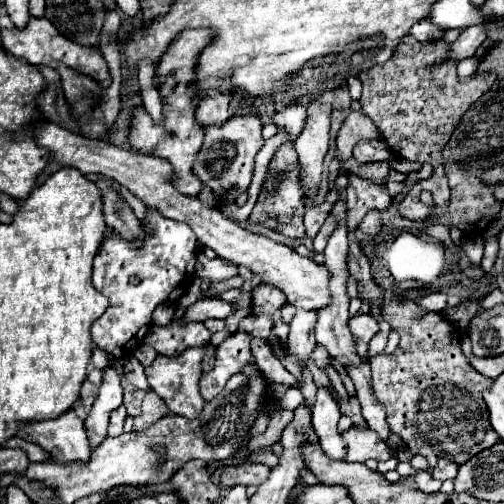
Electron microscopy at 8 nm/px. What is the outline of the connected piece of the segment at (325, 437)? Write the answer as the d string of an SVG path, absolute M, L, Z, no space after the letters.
M327 389L317 391L317 401L313 405L313 429L319 437L319 445L323 453L333 461L345 461L347 457L347 443L337 429L339 423L339 407L333 401Z

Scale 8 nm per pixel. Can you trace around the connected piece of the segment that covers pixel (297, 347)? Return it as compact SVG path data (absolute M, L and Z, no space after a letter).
M297 309L293 321L289 323L289 347L287 351L297 357L301 363L311 355L315 349L315 321L317 321L317 311L307 311L307 309Z

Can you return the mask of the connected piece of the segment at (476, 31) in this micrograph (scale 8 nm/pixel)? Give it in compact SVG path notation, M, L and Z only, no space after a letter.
M473 25L465 29L455 43L451 43L451 59L461 61L465 57L475 57L477 47L485 41L487 29L483 25Z

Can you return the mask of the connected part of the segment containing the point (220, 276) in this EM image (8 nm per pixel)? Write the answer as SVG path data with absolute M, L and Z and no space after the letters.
M203 253L197 255L197 263L195 263L195 275L207 275L213 283L217 281L225 281L233 275L237 275L237 267L229 261L223 261L219 257L209 259Z

